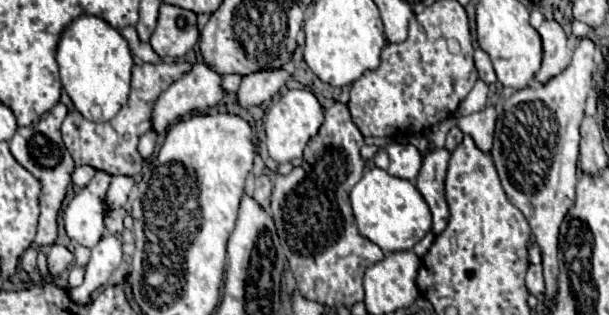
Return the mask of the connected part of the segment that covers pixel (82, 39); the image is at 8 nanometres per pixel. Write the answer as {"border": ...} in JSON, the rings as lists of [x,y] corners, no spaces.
{"border":[[[96,16],[76,18],[60,36],[58,54],[62,86],[72,98],[76,110],[90,122],[108,122],[128,100],[130,92],[130,74],[132,74],[132,52],[128,42]]]}

